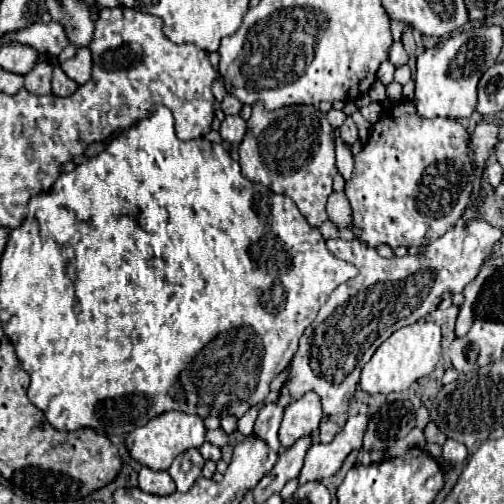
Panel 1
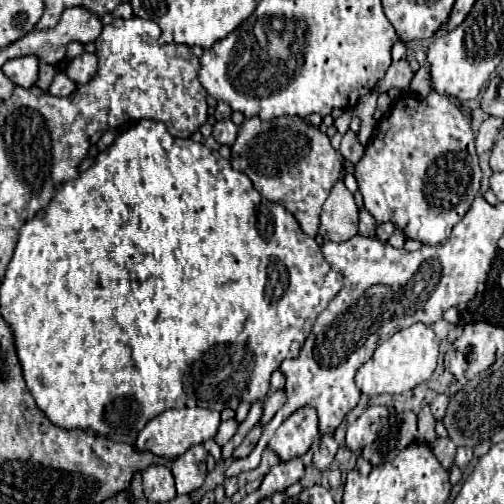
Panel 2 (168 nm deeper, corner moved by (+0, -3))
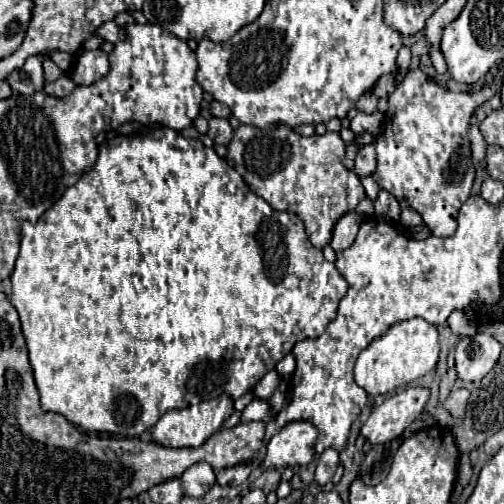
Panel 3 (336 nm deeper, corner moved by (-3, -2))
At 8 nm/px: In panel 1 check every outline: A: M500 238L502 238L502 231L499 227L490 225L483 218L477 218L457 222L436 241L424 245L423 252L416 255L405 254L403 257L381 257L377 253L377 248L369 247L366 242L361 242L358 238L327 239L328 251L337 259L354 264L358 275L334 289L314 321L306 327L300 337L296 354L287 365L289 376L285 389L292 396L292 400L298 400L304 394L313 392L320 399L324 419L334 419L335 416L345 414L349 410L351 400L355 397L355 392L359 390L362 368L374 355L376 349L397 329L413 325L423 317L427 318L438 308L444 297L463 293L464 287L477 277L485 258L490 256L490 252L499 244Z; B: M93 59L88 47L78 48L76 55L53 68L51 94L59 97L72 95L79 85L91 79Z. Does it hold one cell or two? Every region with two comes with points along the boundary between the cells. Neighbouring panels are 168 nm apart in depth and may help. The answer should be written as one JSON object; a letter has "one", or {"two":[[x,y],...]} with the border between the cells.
{"A":"one","B":{"two":[[60,65],[60,68],[78,85]]}}

